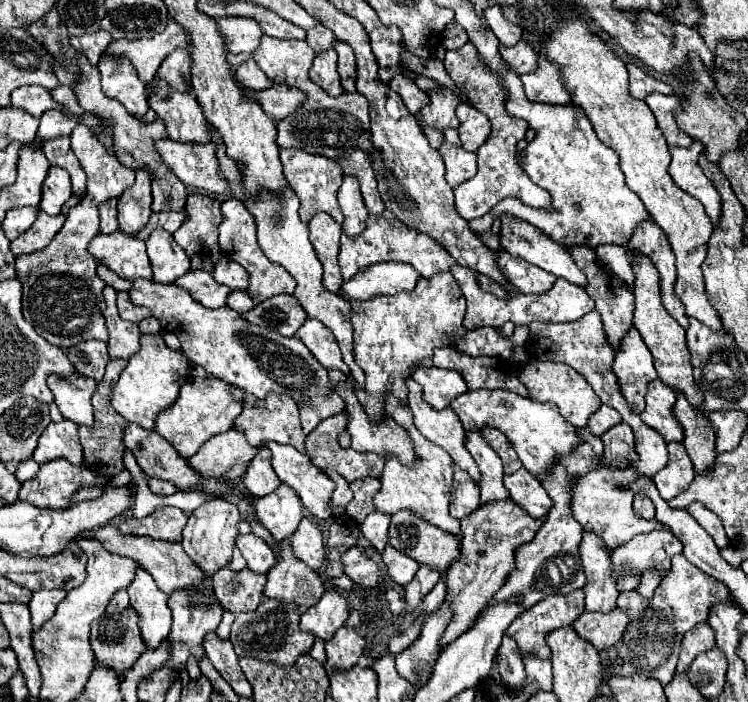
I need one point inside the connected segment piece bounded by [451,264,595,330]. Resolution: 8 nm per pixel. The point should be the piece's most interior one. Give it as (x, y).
(565, 302)

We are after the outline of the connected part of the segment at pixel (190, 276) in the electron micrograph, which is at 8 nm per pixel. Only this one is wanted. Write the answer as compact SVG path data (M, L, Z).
M189 270L173 284L185 288L197 302L201 302L207 308L223 306L227 296L231 294L231 288L215 282L215 278L205 270Z

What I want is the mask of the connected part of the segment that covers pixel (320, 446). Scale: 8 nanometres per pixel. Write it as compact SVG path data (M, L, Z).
M341 412L341 414L333 414L333 416L329 416L329 418L325 418L309 436L307 436L307 440L305 440L305 450L307 450L307 454L311 456L311 460L313 460L313 464L317 466L317 468L321 468L321 470L333 470L335 468L335 472L337 474L341 474L347 482L353 482L353 480L359 480L359 478L369 478L369 476L381 476L381 472L383 472L383 464L385 464L385 460L381 458L381 456L375 456L375 454L363 454L363 452L355 452L353 448L341 448L341 444L339 444L339 434L345 430L345 426L347 426L347 418L345 418L345 412Z

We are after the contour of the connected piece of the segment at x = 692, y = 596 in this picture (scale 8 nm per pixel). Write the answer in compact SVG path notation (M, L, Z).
M683 554L673 558L671 572L655 590L653 600L645 600L637 592L621 592L617 606L629 614L631 622L627 626L623 640L615 644L615 652L623 658L619 674L631 676L633 672L637 672L647 678L657 678L661 684L669 684L675 674L683 634L691 630L695 624L707 622L709 606L719 600L725 600L727 596L729 590L725 588L725 584L693 568L693 564L689 564L689 560L685 560Z

